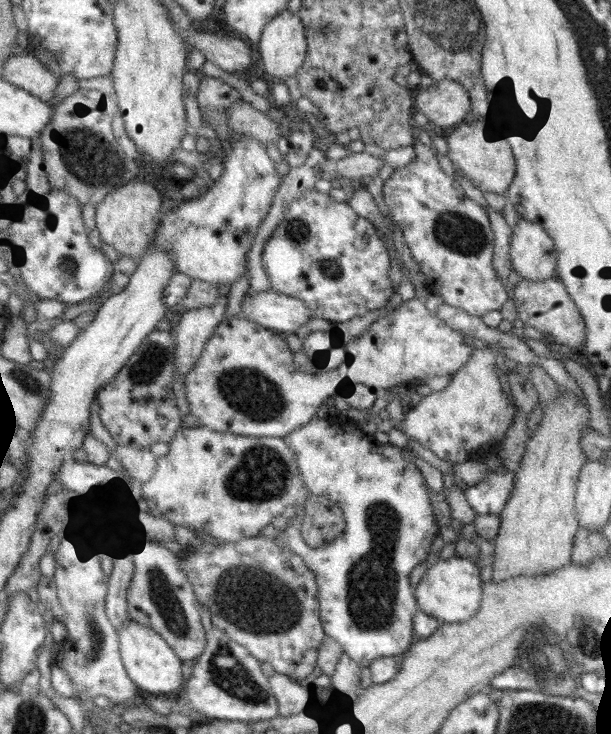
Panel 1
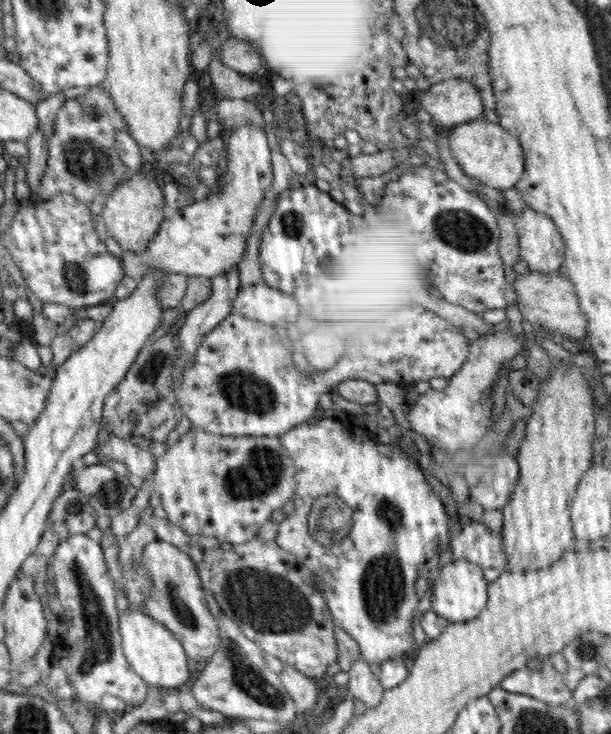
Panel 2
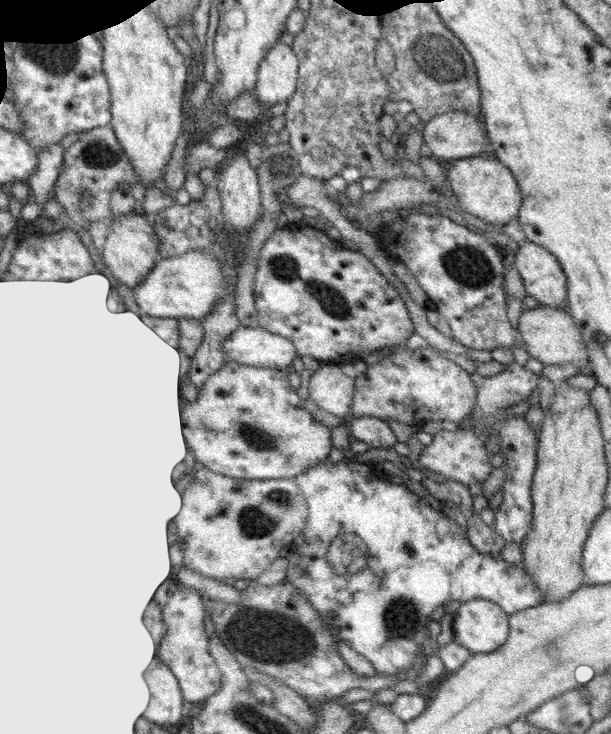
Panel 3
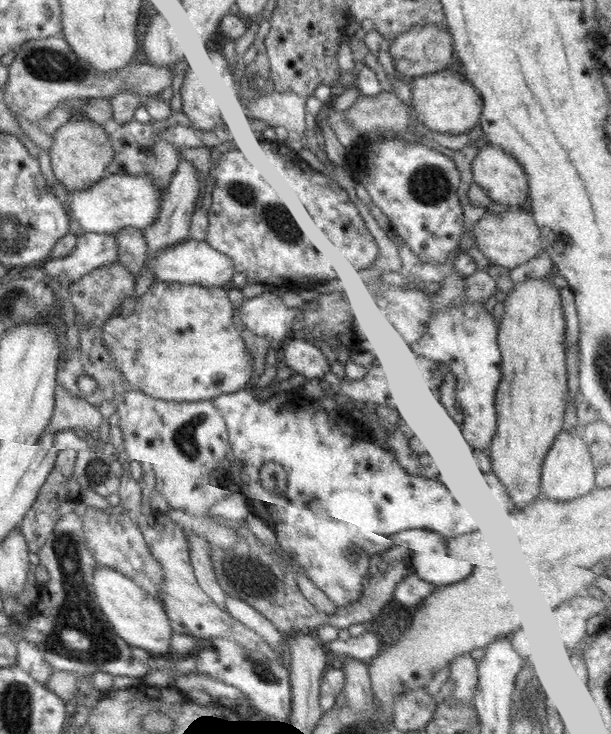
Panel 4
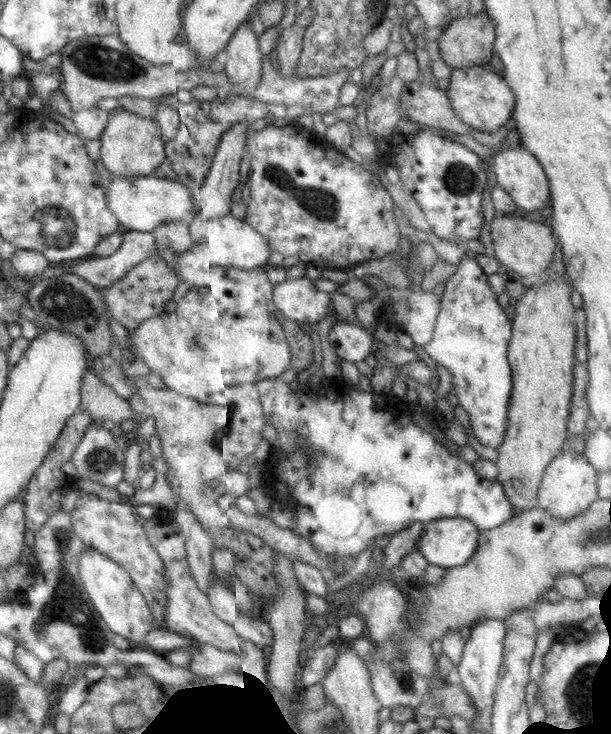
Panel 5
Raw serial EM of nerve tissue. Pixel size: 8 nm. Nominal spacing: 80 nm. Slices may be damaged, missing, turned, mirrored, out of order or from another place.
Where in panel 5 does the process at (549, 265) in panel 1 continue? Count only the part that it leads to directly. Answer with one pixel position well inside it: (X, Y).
(519, 174)

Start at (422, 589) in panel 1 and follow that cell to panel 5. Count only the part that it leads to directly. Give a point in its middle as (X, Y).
(447, 543)

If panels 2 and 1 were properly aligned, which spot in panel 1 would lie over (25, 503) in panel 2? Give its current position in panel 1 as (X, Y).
(23, 502)

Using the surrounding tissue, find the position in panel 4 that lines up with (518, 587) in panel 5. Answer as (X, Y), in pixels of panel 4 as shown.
(553, 583)

